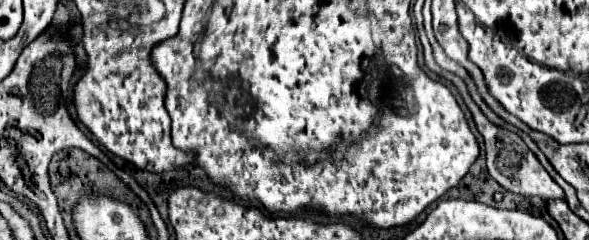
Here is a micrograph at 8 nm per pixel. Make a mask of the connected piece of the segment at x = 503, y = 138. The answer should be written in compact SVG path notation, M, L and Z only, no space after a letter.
M464 98L468 110L472 112L472 118L476 122L478 132L484 136L484 148L486 148L486 166L490 176L508 192L512 194L520 194L520 196L538 196L542 200L556 200L556 198L564 198L562 188L550 178L550 174L542 168L542 164L538 162L538 158L528 150L528 146L522 142L522 138L514 132L508 132L504 128L494 126L492 122L488 122L488 118L480 112L480 108L470 100Z

